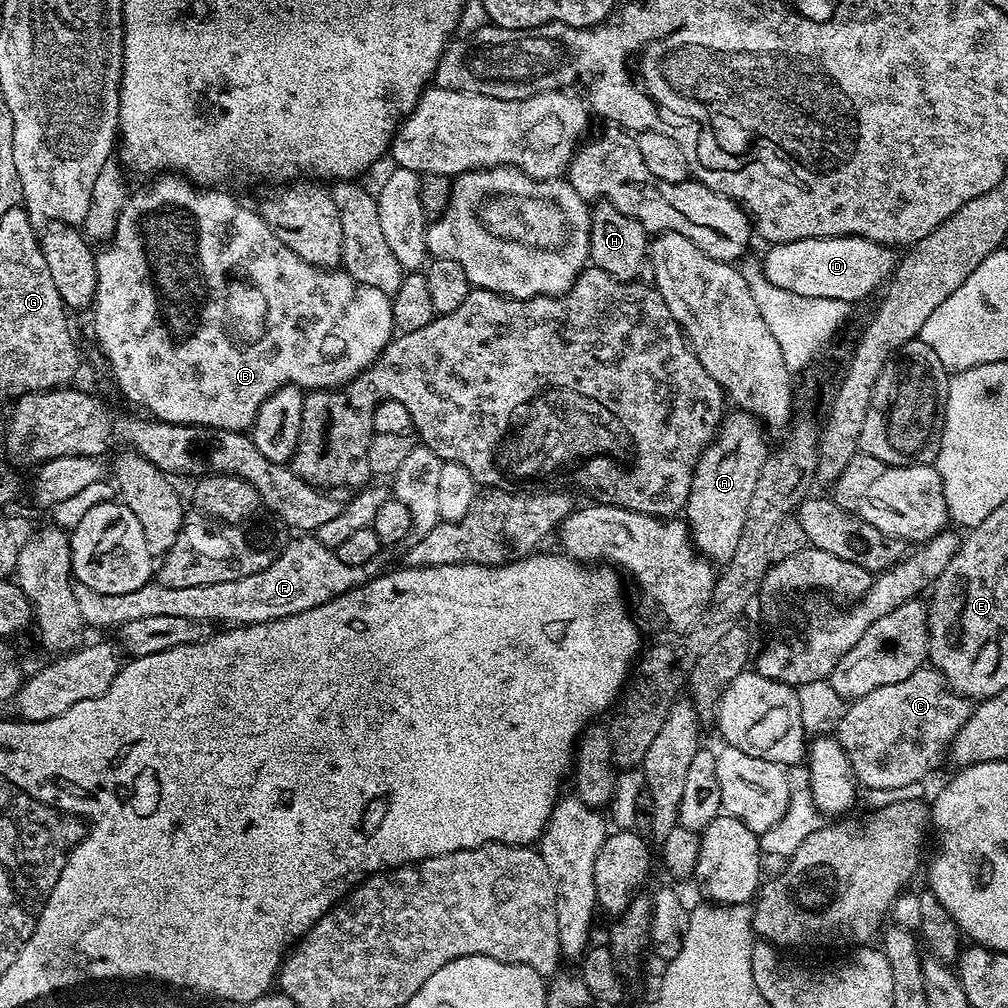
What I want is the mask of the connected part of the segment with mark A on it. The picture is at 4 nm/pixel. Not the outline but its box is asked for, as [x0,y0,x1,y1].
[686,410,770,562]

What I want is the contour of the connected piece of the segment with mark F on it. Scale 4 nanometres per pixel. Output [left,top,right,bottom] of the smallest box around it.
[75,534,389,630]

